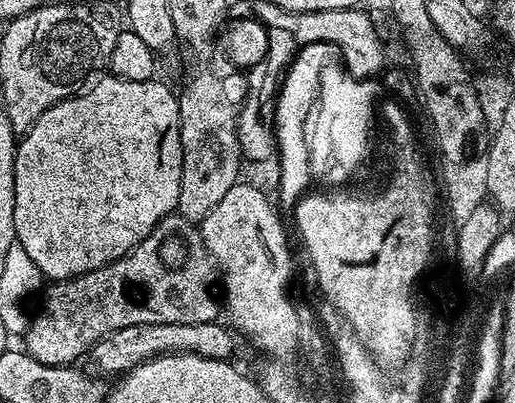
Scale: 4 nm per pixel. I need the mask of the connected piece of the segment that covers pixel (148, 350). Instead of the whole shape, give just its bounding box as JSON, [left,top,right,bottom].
[88,322,244,375]

